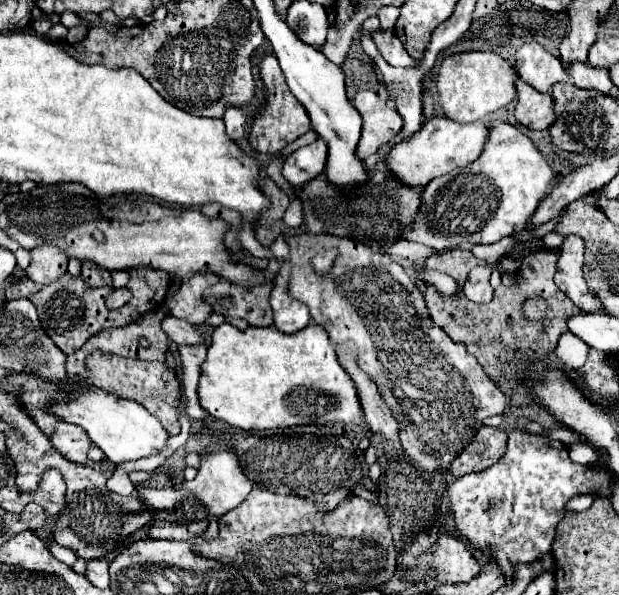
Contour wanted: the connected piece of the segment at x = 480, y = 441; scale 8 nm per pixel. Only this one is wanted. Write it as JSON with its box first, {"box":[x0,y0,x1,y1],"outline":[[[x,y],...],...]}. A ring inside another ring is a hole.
{"box":[449,427,507,477],"outline":[[[481,427],[473,441],[457,455],[451,465],[449,473],[455,477],[467,475],[467,473],[479,473],[489,469],[501,455],[505,453],[507,447],[507,435],[499,427]]]}

